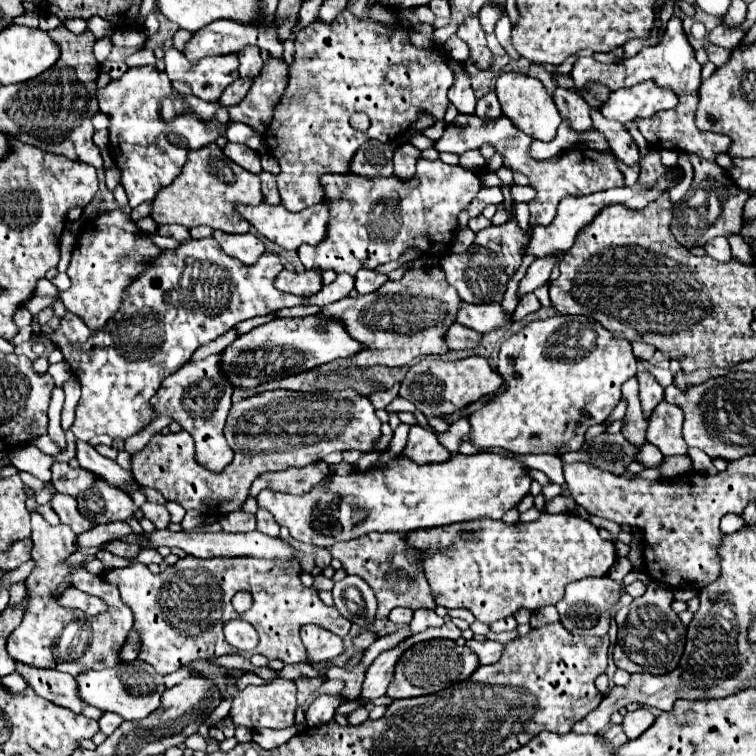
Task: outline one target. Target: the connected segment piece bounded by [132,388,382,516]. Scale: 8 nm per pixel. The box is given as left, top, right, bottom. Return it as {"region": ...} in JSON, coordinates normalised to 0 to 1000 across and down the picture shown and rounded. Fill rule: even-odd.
{"region":[[[463,513],[426,521],[360,516],[307,534],[296,574],[310,595],[310,608],[294,627],[280,627],[257,608],[254,577],[243,569],[235,574],[206,571],[198,585],[175,603],[175,627],[183,640],[212,648],[243,675],[262,675],[270,683],[299,683],[320,672],[331,656],[328,648],[333,638],[344,627],[399,619],[426,608],[442,595],[492,598],[503,577],[503,563],[492,532]]]}

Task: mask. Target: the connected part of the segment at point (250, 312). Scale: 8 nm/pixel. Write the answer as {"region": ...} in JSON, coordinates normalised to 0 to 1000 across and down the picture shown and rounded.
{"region":[[[283,315],[249,317],[249,320],[241,320],[235,331],[220,331],[214,339],[206,341],[206,347],[196,349],[196,354],[190,357],[190,362],[183,365],[183,368],[164,384],[161,405],[159,405],[156,415],[140,429],[138,437],[132,437],[132,439],[119,439],[116,431],[114,431],[103,418],[98,418],[98,415],[90,413],[90,415],[82,421],[79,434],[77,434],[74,439],[69,439],[66,447],[69,447],[69,452],[74,455],[74,460],[82,466],[85,476],[90,479],[90,484],[93,484],[93,489],[95,489],[95,495],[98,495],[98,497],[106,503],[106,508],[108,508],[108,526],[106,526],[106,532],[103,532],[103,537],[101,537],[101,556],[98,556],[98,563],[95,563],[98,577],[101,577],[106,585],[116,585],[116,582],[119,582],[122,577],[127,577],[127,574],[140,574],[140,577],[146,577],[148,582],[167,582],[167,579],[183,574],[183,571],[190,569],[204,553],[209,553],[206,542],[204,542],[201,534],[198,534],[198,526],[206,521],[206,516],[212,513],[214,503],[217,503],[220,497],[230,495],[235,487],[241,487],[241,484],[254,474],[254,468],[257,468],[257,463],[259,463],[262,458],[267,458],[267,455],[272,455],[272,452],[278,452],[278,450],[286,450],[288,444],[294,444],[294,442],[299,442],[304,434],[310,434],[315,426],[323,426],[323,423],[328,423],[328,421],[352,418],[352,415],[360,415],[360,413],[365,413],[365,410],[384,407],[384,405],[410,405],[410,402],[415,402],[415,405],[431,405],[431,402],[439,402],[439,399],[444,399],[444,397],[450,397],[450,394],[458,394],[458,392],[463,389],[463,384],[468,381],[468,365],[466,365],[466,362],[447,362],[447,368],[444,368],[437,378],[429,378],[418,392],[399,394],[399,392],[389,392],[389,389],[378,389],[378,386],[365,384],[365,381],[362,381],[365,360],[370,360],[370,341],[368,341],[365,336],[349,333],[349,336],[341,341],[341,347],[339,347],[336,352],[323,352],[323,349],[317,349],[315,344],[310,344],[307,339],[296,336],[296,333],[291,331],[291,325],[286,323]]]}

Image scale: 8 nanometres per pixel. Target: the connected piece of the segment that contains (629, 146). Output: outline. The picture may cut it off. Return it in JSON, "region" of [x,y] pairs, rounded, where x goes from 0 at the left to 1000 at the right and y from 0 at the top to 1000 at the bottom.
{"region":[[[780,143],[780,148],[783,148],[783,164],[786,164],[786,169],[794,172],[804,183],[807,196],[812,198],[815,209],[823,212],[831,220],[844,217],[844,212],[847,212],[844,193],[839,190],[836,180],[825,172],[825,167],[820,161],[810,161],[810,159],[799,156],[791,143]]]}

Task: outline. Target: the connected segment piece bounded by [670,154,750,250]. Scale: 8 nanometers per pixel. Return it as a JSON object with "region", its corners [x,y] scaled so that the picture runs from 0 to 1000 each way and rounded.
{"region":[[[915,204],[913,212],[921,228],[918,241],[905,259],[913,265],[905,265],[897,272],[892,272],[892,291],[886,294],[886,307],[894,312],[897,323],[902,323],[910,331],[931,328],[931,323],[947,312],[979,310],[984,267],[992,259],[992,254],[979,254],[979,249],[968,238],[960,238],[960,230],[952,220],[947,220],[947,214],[931,212],[921,204]]]}

